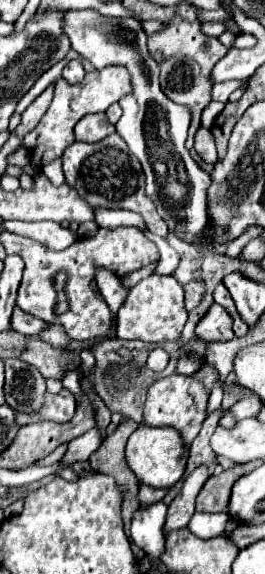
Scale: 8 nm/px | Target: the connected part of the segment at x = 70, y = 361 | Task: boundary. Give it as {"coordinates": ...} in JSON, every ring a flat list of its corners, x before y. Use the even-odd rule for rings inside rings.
{"coordinates":[[27,337,27,347,21,351,19,359,29,365,35,365,43,377,55,379,61,379,65,369,75,369,81,361,79,355,65,355,37,337]]}

